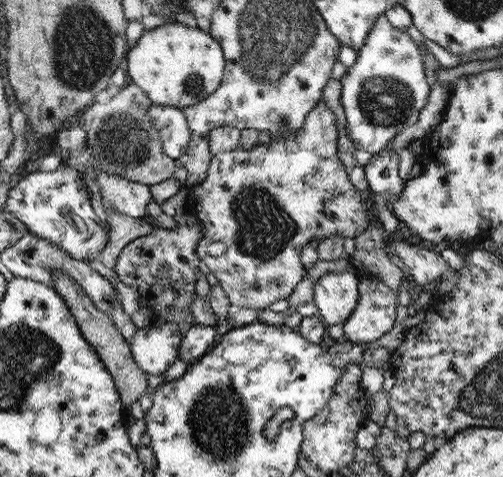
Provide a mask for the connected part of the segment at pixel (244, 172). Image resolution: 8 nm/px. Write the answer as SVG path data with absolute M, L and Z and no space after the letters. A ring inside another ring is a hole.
M321 102L308 114L304 127L296 133L290 133L289 136L283 138L273 137L272 143L267 145L259 143L251 151L245 151L239 147L234 151L209 156L207 179L197 188L190 191L195 194L195 215L202 221L204 228L207 230L205 238L201 238L201 244L197 245L197 253L200 254L201 261L205 262L207 270L219 280L218 285L225 290L230 305L260 310L270 308L271 303L277 301L277 299L288 299L293 295L293 291L295 291L295 287L299 285L299 282L303 281L305 277L309 277L309 269L305 268L305 249L309 249L309 245L313 245L313 241L319 243L325 241L325 238L329 236L339 236L341 239L343 237L355 239L357 234L361 234L367 228L369 222L373 222L367 217L365 207L363 207L361 197L359 197L359 191L353 189L347 171L339 171L341 163L337 161L337 137L336 116L331 109L326 108L325 104Z

